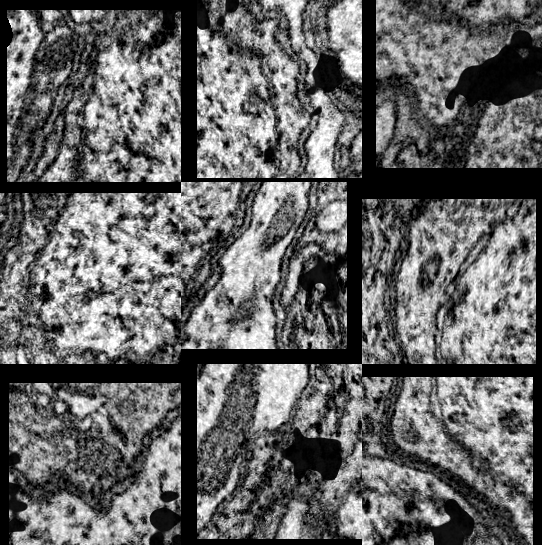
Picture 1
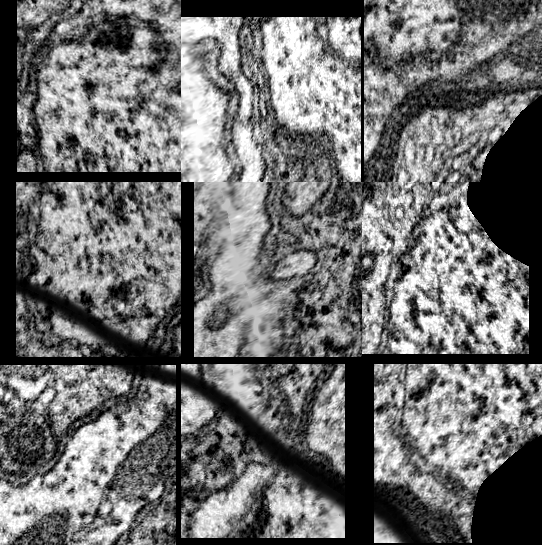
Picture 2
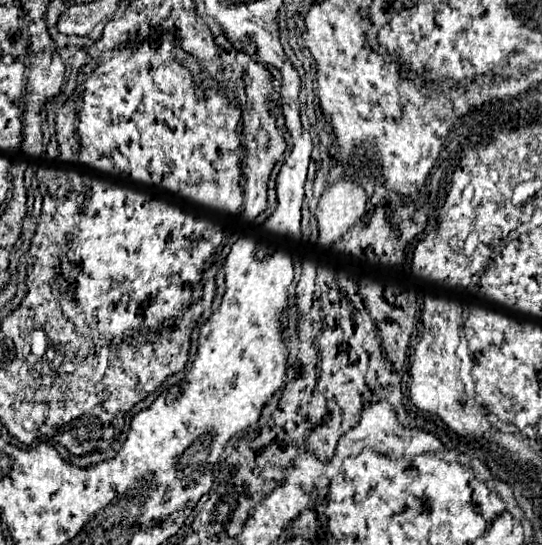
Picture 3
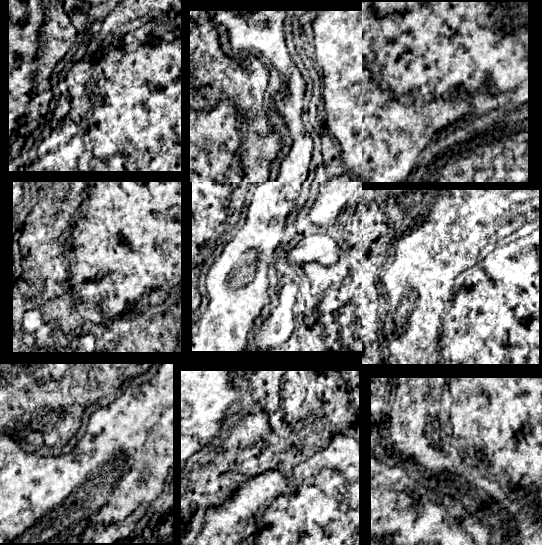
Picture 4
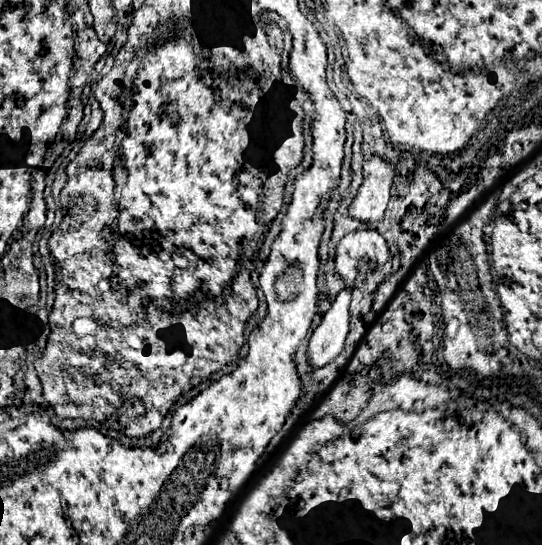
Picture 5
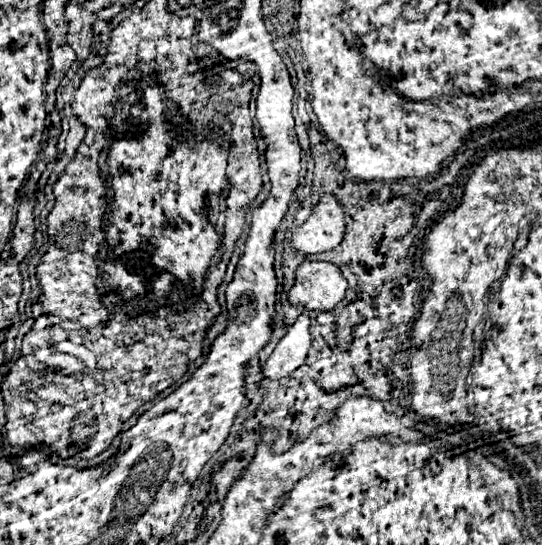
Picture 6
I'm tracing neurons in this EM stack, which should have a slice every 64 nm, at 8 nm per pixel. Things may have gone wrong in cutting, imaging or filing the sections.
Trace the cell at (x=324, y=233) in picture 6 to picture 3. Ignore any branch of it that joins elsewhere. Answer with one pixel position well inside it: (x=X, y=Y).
(x=342, y=204)

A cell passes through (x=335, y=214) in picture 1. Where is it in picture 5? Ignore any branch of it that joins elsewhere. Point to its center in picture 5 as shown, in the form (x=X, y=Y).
(x=353, y=250)

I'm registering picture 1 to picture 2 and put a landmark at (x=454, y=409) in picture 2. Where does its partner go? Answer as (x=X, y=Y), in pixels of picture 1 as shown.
(x=493, y=420)

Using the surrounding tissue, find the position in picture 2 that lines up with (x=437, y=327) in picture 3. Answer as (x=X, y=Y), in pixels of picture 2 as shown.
(x=380, y=368)

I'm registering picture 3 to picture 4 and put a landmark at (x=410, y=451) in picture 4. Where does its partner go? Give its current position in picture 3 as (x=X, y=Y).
(x=436, y=408)

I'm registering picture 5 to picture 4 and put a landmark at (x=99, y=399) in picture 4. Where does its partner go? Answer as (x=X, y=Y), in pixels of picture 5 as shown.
(x=187, y=392)

